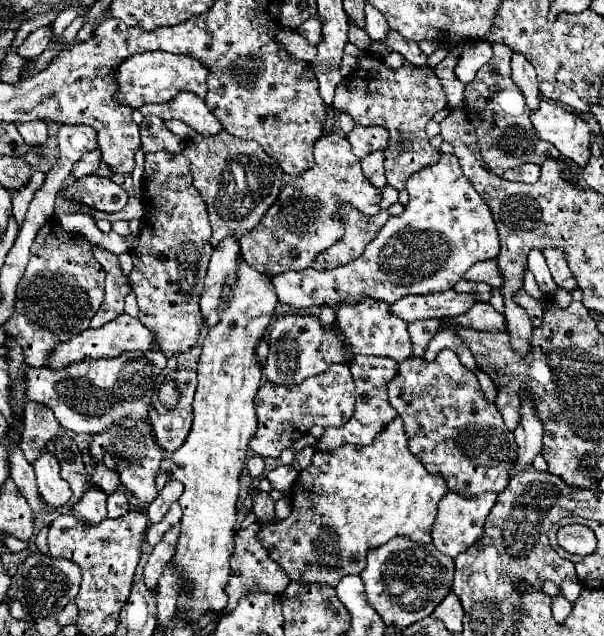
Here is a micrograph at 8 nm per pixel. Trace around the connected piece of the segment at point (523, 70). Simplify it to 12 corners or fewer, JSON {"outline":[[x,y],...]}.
{"outline":[[512,55],[512,81],[526,97],[530,111],[538,107],[538,79],[532,63]]}

